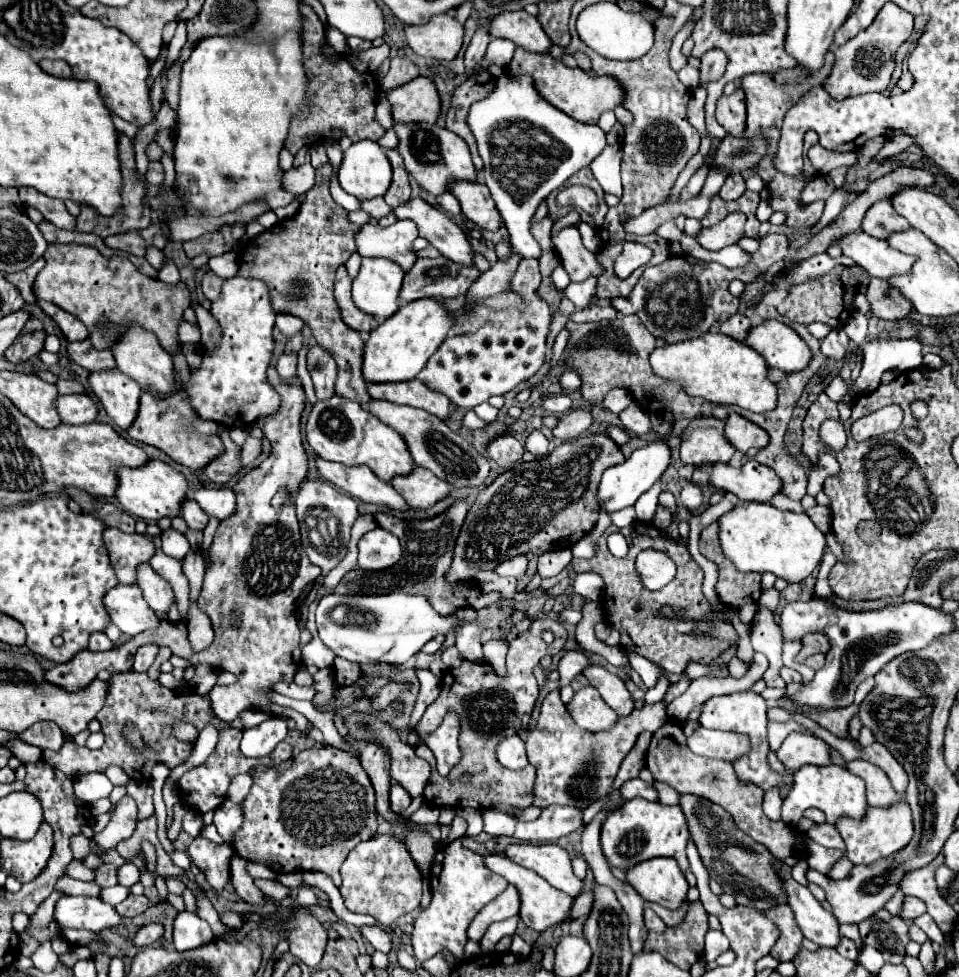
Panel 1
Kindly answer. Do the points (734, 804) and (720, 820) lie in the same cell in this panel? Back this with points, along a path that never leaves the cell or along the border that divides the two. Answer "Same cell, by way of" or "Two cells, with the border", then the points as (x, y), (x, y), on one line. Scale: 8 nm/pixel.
Two cells, with the border (681, 796), (697, 795), (723, 807), (734, 818), (736, 825), (746, 835), (749, 835), (756, 843), (761, 843), (761, 846), (768, 849)

